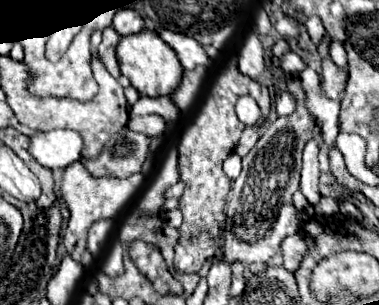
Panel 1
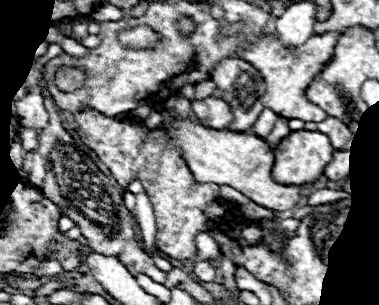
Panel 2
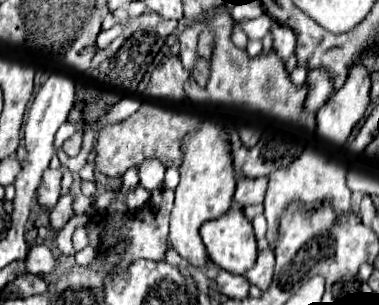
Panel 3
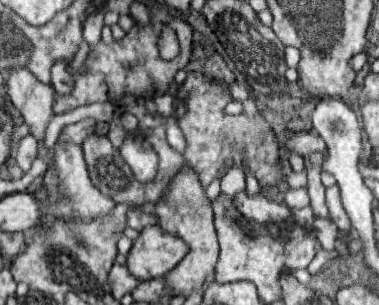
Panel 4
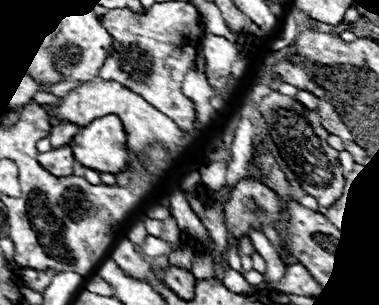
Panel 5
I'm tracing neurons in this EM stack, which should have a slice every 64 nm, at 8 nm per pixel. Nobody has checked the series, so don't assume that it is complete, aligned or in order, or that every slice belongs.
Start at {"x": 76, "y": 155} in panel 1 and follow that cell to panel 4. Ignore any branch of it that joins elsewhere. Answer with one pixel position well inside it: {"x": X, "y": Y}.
{"x": 16, "y": 212}

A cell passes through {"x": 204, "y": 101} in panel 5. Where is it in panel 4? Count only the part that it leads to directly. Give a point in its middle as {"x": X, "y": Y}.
{"x": 257, "y": 209}

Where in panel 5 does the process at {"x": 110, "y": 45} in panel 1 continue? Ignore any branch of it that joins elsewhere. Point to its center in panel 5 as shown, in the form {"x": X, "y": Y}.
{"x": 59, "y": 162}

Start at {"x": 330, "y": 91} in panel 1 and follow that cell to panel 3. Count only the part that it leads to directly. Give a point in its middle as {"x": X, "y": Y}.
{"x": 9, "y": 169}

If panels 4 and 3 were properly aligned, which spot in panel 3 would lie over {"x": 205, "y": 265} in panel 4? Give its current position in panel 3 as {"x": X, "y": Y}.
{"x": 180, "y": 248}

